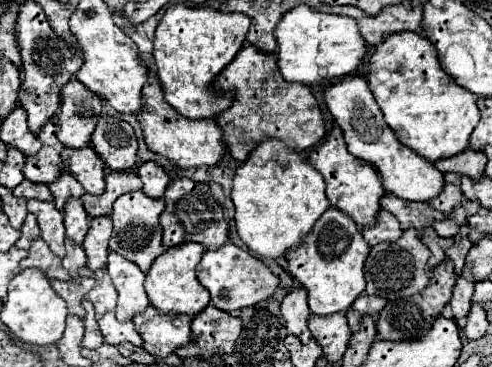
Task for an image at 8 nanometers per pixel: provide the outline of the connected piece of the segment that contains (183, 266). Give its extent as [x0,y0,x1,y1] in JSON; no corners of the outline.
[144,243,210,317]

